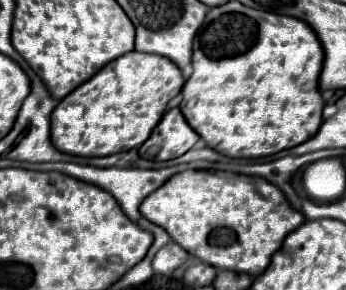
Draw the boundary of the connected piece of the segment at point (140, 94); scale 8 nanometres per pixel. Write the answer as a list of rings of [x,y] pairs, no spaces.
[[[130,51],[114,59],[58,103],[52,119],[54,147],[82,157],[106,157],[142,145],[166,113],[168,101],[182,91],[184,81],[182,71],[158,55]]]

